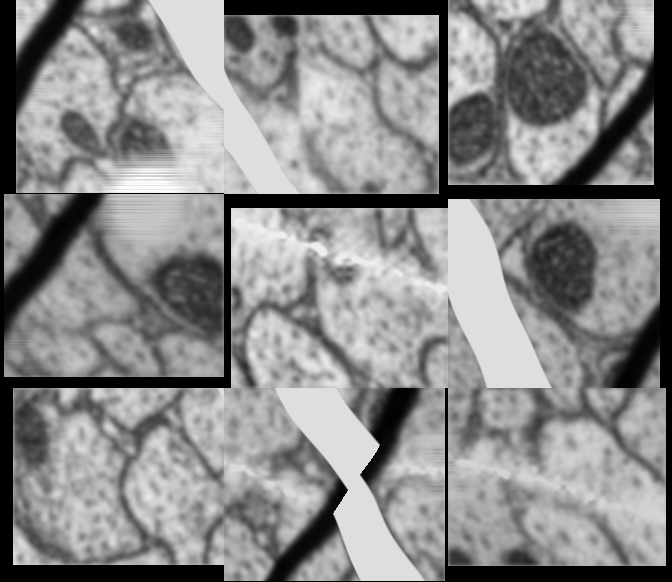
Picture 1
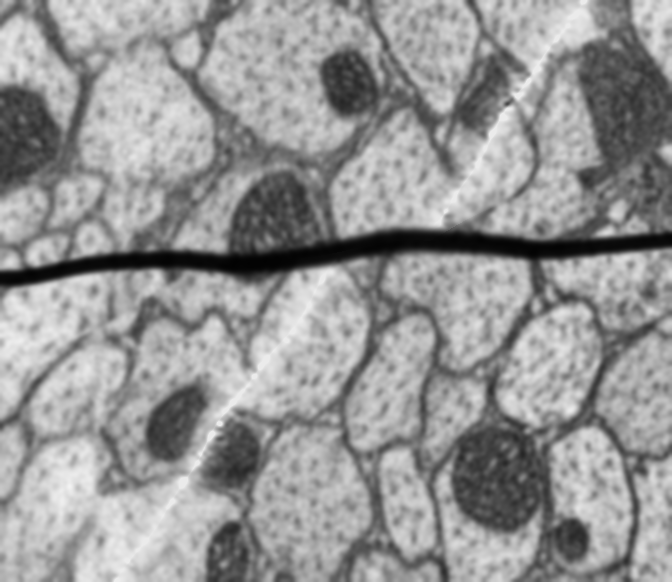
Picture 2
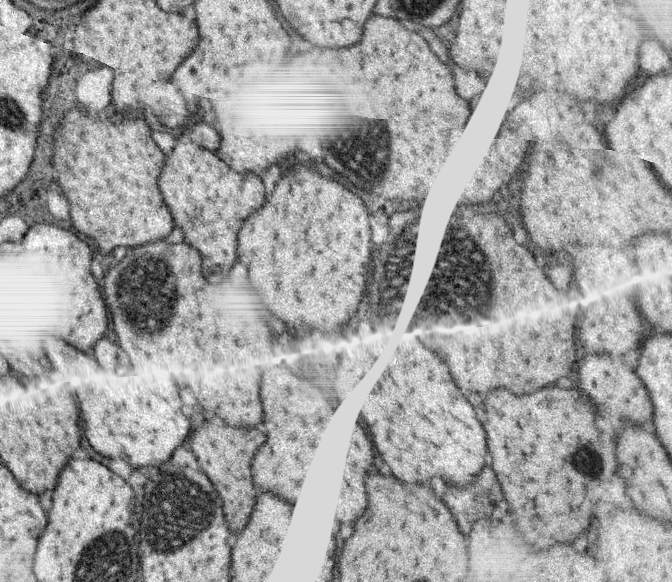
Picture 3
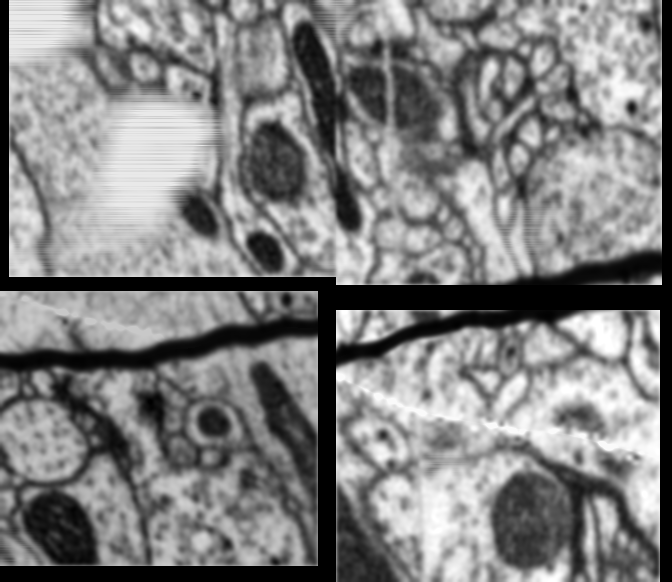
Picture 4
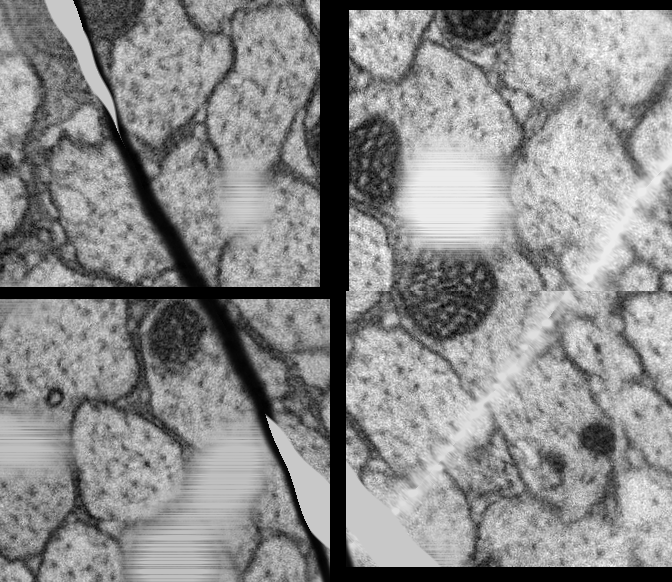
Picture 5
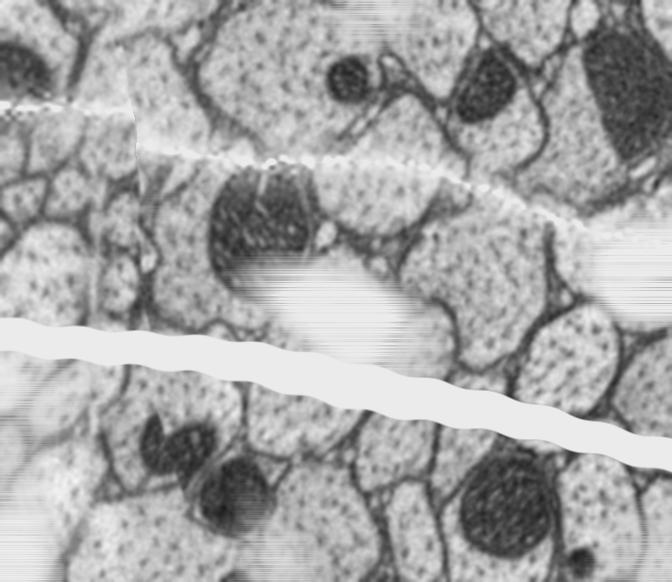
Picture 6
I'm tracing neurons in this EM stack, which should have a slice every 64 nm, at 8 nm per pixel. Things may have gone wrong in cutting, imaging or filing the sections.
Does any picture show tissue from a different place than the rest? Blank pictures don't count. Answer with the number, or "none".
4

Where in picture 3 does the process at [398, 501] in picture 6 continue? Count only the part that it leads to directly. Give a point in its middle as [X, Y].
[260, 559]

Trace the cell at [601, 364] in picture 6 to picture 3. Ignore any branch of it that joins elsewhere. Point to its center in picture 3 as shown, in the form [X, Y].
[131, 410]

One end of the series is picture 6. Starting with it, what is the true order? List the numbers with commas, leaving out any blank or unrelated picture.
6, 2, 1, 5, 3

